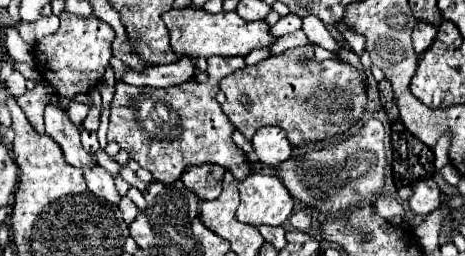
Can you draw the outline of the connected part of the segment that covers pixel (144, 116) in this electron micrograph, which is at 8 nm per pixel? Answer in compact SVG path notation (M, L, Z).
M210 57L206 83L186 81L184 85L168 89L140 89L122 81L116 83L116 95L110 105L108 141L118 141L120 147L140 163L140 167L148 169L156 181L166 185L178 181L186 165L204 163L216 163L232 171L238 181L244 181L252 169L246 155L232 139L232 121L222 113L222 107L214 99L220 79L244 67L244 57Z

